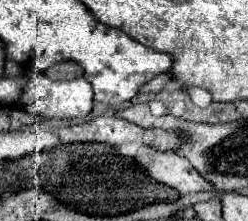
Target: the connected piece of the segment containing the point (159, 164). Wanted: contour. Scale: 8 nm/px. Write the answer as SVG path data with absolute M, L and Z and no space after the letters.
M141 145L135 155L135 161L143 165L149 177L177 189L179 193L197 193L211 189L211 183L201 177L179 153L157 151L153 147Z

